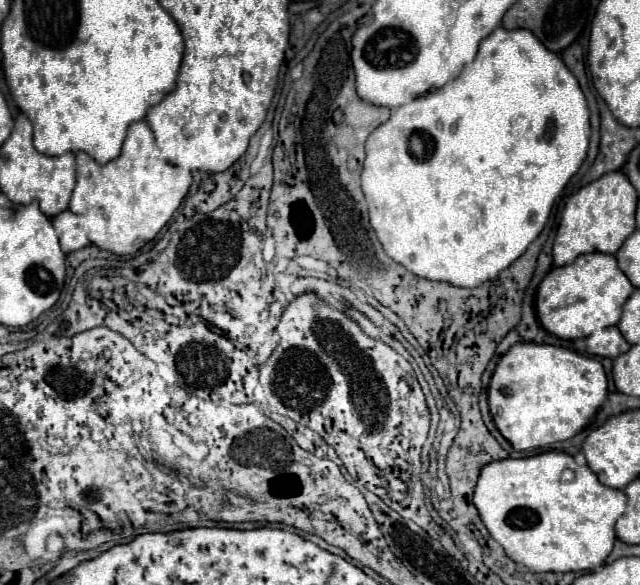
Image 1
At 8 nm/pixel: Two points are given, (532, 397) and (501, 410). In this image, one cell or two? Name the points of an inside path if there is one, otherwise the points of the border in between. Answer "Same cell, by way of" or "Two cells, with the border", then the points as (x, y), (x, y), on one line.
Same cell, by way of (521, 409)

